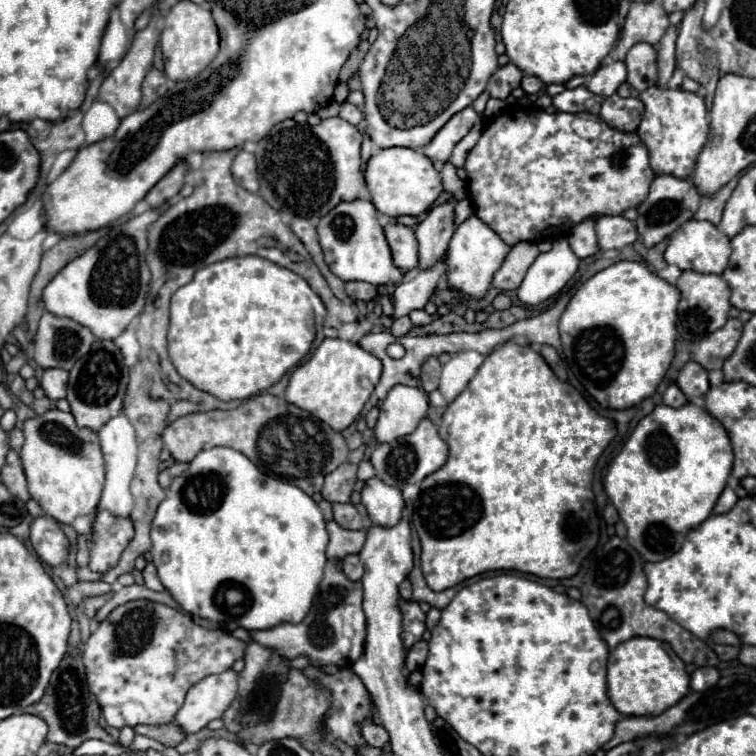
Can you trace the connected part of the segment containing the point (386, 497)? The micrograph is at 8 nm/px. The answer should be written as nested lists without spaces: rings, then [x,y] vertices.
[[[377,477],[365,481],[365,487],[361,491],[361,503],[365,505],[371,523],[381,527],[397,525],[401,521],[401,511],[405,505],[401,491],[397,487],[385,485]]]

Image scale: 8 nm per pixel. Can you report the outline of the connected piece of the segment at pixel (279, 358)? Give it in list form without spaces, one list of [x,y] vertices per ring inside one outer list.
[[[255,255],[229,257],[199,269],[191,283],[173,293],[171,325],[167,333],[167,339],[171,339],[169,355],[177,373],[193,387],[207,391],[221,401],[249,399],[275,385],[289,369],[303,361],[315,333],[323,327],[323,319],[323,301],[297,273]]]

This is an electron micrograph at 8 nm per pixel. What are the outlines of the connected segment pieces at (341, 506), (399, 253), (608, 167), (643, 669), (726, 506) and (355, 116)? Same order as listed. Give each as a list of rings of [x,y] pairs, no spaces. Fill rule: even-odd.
[[[333,503],[333,519],[349,531],[363,529],[363,517],[351,503]]]
[[[397,221],[387,223],[385,227],[385,237],[393,253],[393,261],[399,269],[409,271],[417,267],[417,239],[411,227],[405,227]]]
[[[511,105],[507,109],[503,109],[499,115],[495,115],[489,125],[485,127],[485,131],[481,133],[481,139],[477,141],[477,145],[469,151],[467,155],[467,161],[465,161],[465,171],[467,171],[467,189],[469,189],[469,199],[475,207],[475,215],[487,223],[507,245],[515,245],[515,243],[521,243],[521,241],[531,241],[531,243],[539,243],[539,241],[553,241],[553,239],[563,239],[571,233],[571,229],[581,223],[585,217],[591,217],[591,215],[621,215],[625,209],[629,207],[637,207],[639,203],[645,201],[647,193],[649,193],[649,185],[655,177],[655,173],[651,171],[651,165],[649,165],[649,153],[647,153],[647,147],[643,145],[643,141],[637,137],[637,133],[623,133],[623,131],[617,131],[617,129],[611,129],[607,123],[603,123],[597,115],[591,115],[591,113],[547,113],[543,109],[537,109],[537,107],[523,107],[523,105]],[[575,119],[587,119],[587,121],[595,121],[601,125],[601,133],[599,137],[595,139],[585,139],[581,137],[575,129],[573,129],[573,121]]]
[[[633,637],[609,653],[609,699],[623,715],[659,715],[689,693],[689,673],[671,645],[651,637]]]
[[[725,487],[725,491],[721,493],[721,497],[719,497],[719,501],[717,501],[715,509],[713,509],[713,513],[727,513],[735,503],[737,503],[735,491],[731,487]]]
[[[343,101],[343,103],[341,103],[339,117],[345,119],[345,121],[349,121],[351,125],[359,125],[359,123],[363,121],[363,113],[361,113],[361,109],[357,109],[355,105],[351,105],[349,101]]]

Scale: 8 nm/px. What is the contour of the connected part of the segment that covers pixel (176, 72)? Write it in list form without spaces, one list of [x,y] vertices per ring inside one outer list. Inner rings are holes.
[[[179,1],[165,17],[165,29],[161,33],[161,51],[165,59],[165,75],[173,81],[187,81],[197,77],[217,55],[219,35],[211,11],[205,5],[193,1]]]

